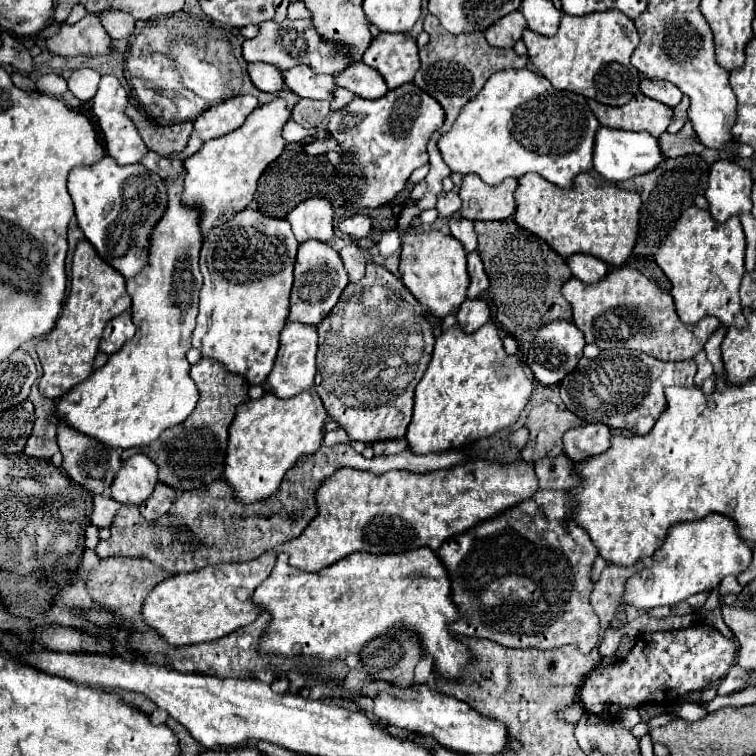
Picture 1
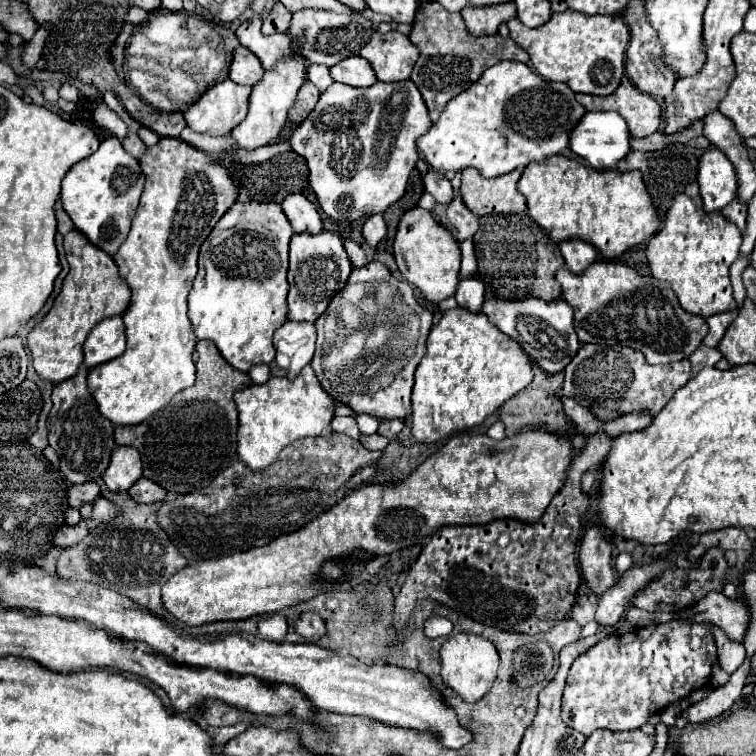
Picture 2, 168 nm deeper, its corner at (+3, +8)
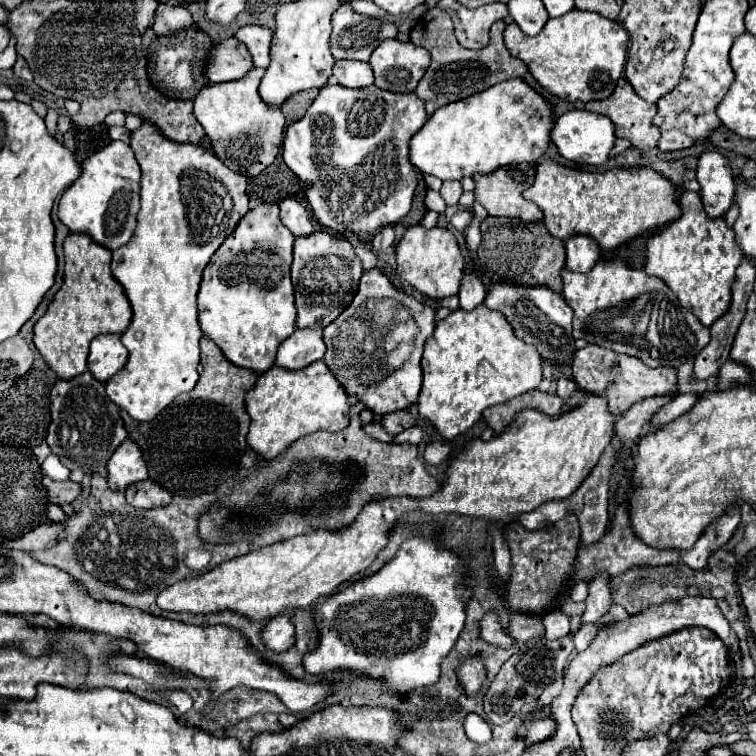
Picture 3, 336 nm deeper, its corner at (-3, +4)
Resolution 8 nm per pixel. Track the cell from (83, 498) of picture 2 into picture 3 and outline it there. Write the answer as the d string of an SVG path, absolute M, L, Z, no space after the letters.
M48 476L42 478L42 488L46 490L46 498L54 504L70 504L80 496L80 484L64 480L64 482L56 482Z

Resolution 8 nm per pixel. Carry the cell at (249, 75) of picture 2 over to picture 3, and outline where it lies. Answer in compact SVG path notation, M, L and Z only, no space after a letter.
M236 38L218 40L206 58L204 76L208 82L228 82L242 78L252 68L252 58L242 42Z

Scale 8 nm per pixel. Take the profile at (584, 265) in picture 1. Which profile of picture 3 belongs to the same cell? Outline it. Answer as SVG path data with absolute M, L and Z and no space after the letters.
M572 236L564 242L566 246L566 268L576 272L588 272L600 258L598 244L588 236Z

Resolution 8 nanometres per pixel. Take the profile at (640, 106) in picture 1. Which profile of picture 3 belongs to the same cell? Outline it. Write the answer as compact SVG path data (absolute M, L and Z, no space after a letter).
M620 78L620 82L616 82L614 92L606 100L592 100L592 102L586 102L586 104L576 102L576 108L608 116L612 120L612 124L616 126L616 136L630 140L630 144L634 148L638 148L640 152L648 152L648 150L656 148L656 144L660 140L660 130L656 130L656 126L652 126L652 116L656 114L656 106L652 102L642 100L634 92L634 88L626 82L626 78Z

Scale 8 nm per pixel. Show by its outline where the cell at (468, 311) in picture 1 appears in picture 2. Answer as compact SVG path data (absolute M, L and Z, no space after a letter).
M478 278L460 280L454 298L460 308L470 310L470 312L478 312L484 304L484 284Z

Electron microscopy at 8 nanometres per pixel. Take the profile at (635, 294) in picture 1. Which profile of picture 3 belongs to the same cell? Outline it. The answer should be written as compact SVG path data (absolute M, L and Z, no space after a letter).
M598 260L596 266L584 274L564 268L562 282L562 296L574 310L574 338L636 356L650 368L678 368L694 360L710 342L710 330L678 302L676 294L660 278L626 268L620 260Z

